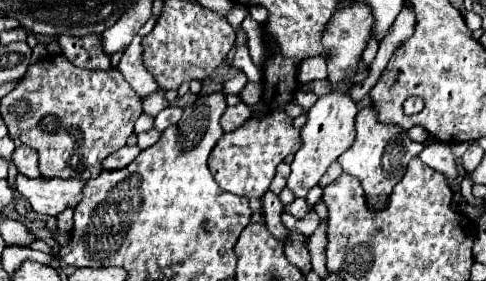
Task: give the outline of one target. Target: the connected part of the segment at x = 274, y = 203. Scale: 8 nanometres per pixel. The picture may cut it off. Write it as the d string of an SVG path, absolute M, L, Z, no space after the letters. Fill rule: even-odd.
M271 190L261 198L263 204L263 214L267 220L267 228L269 232L281 240L281 226L284 226L280 217L283 213L283 204L280 198L275 194L271 194Z

